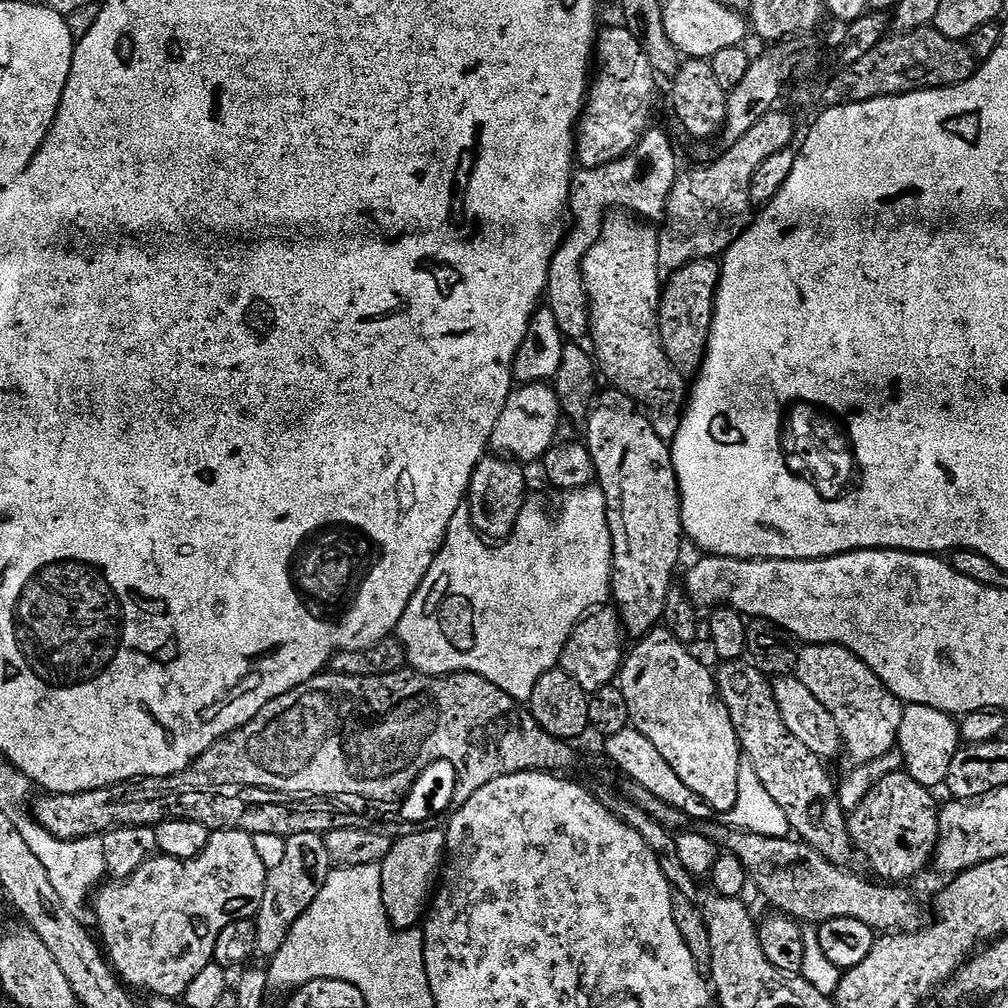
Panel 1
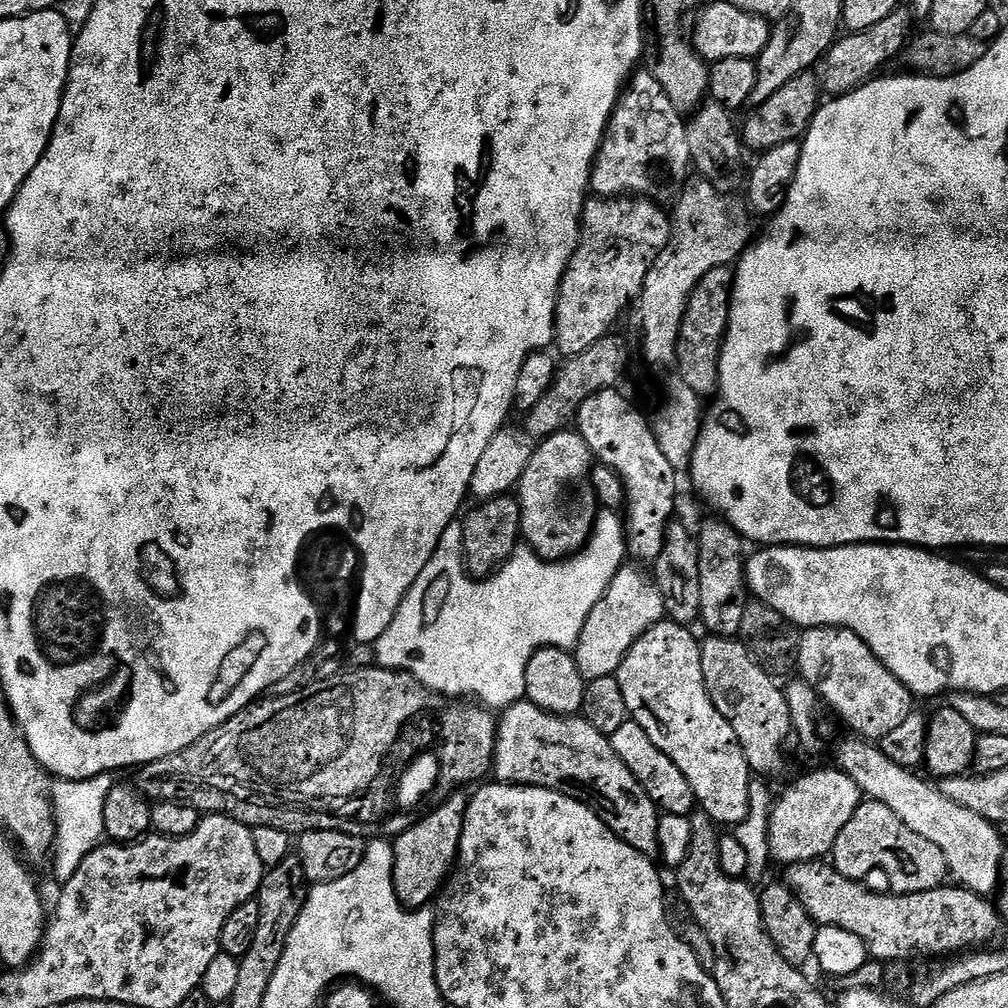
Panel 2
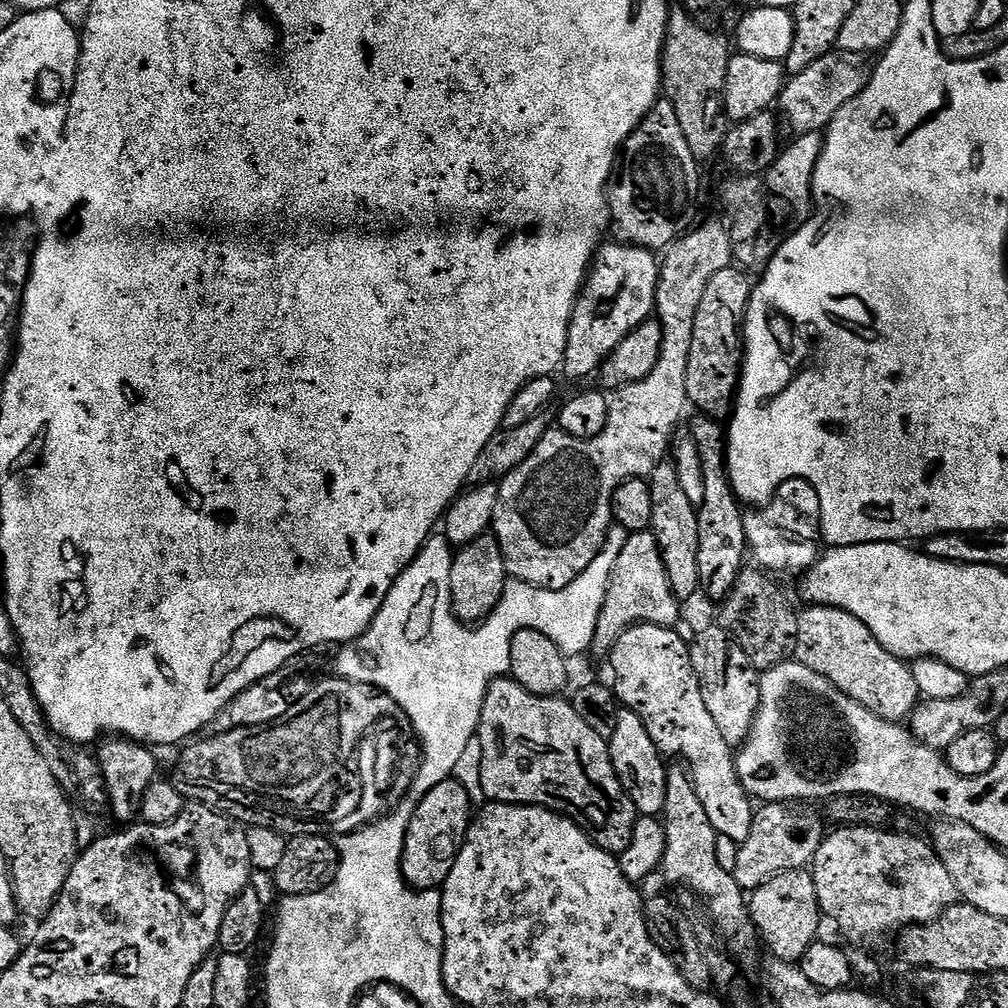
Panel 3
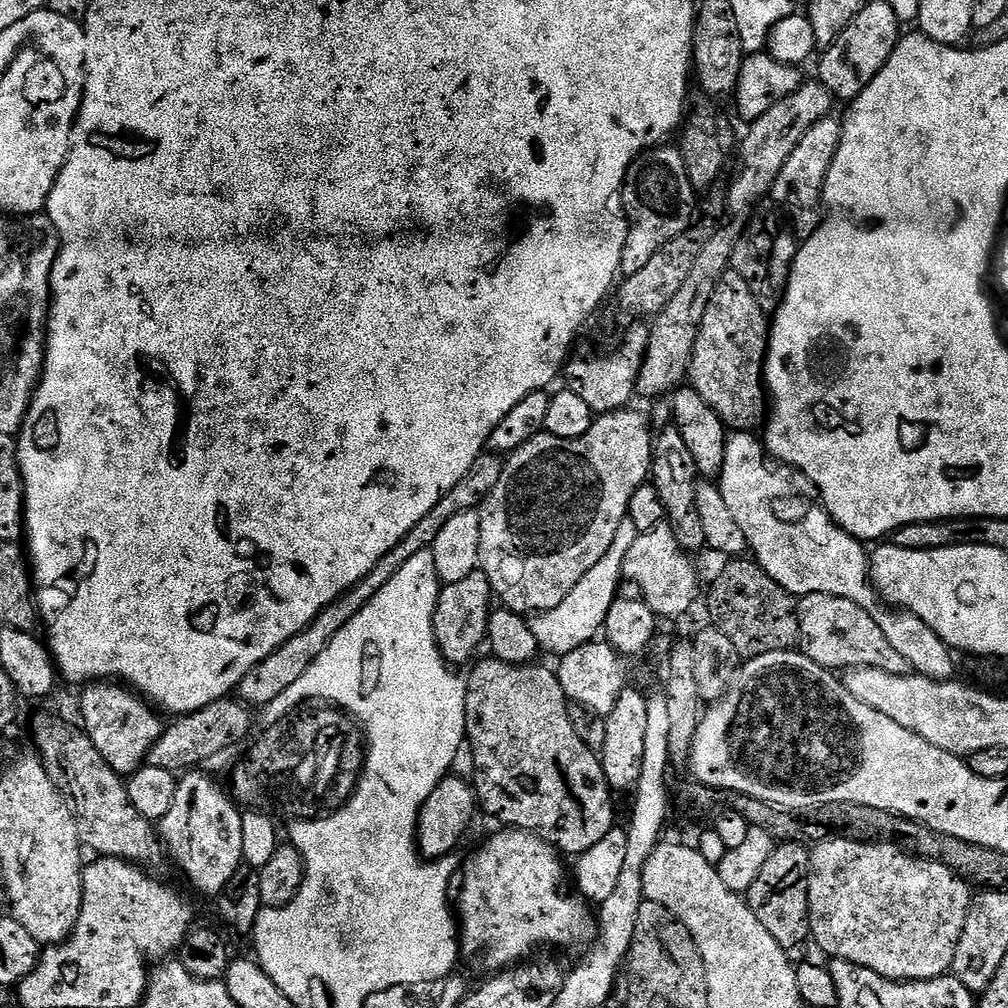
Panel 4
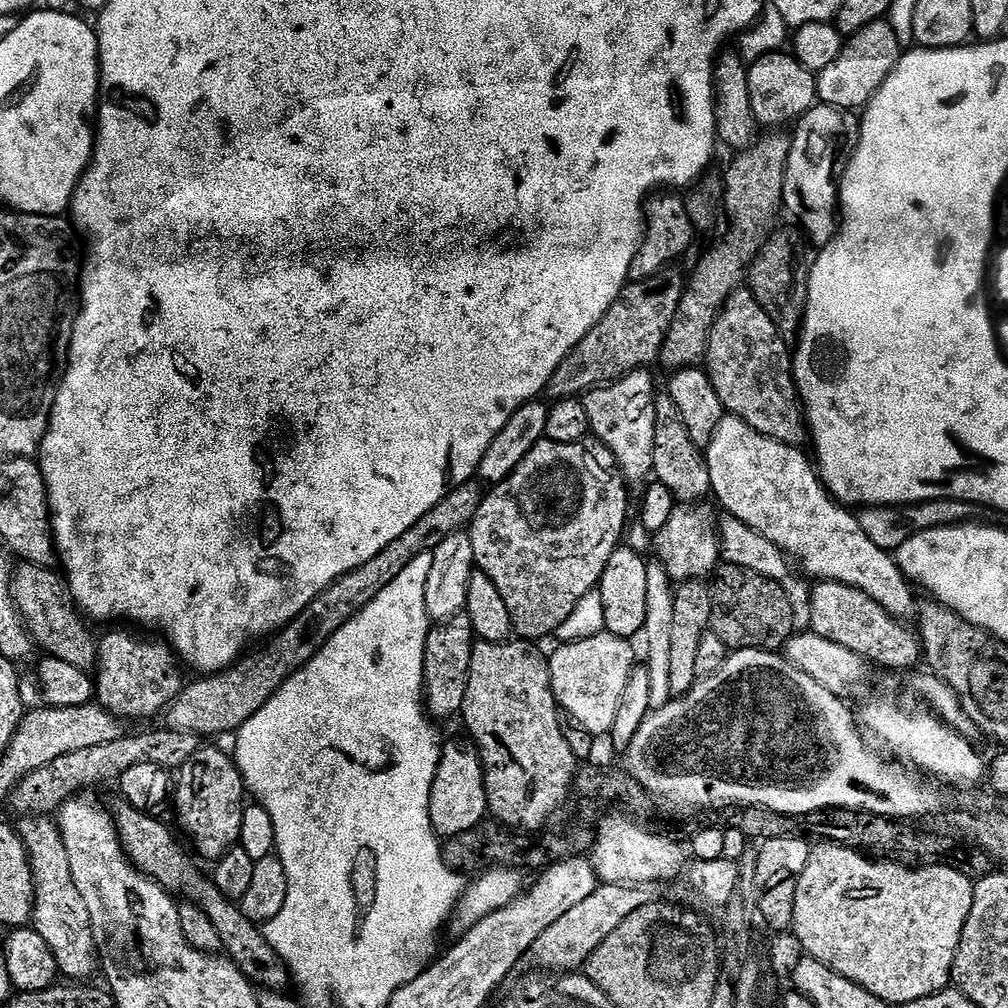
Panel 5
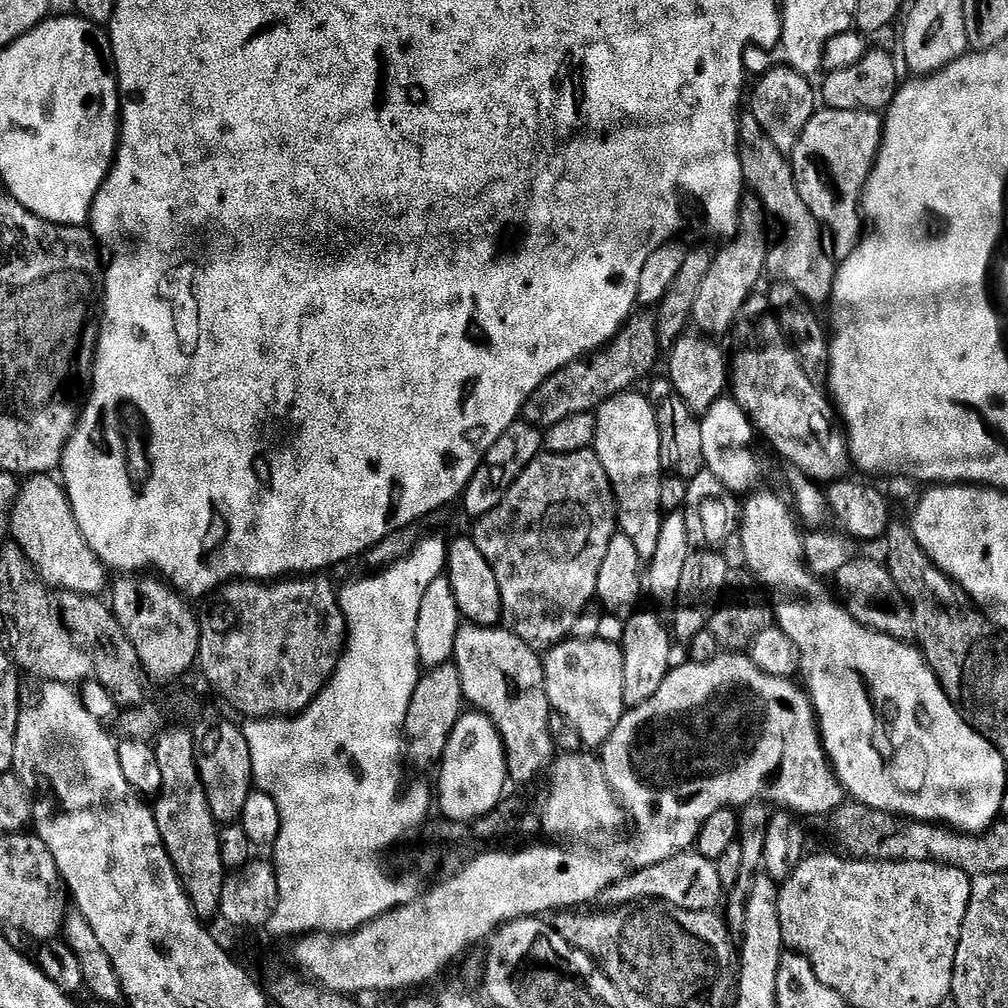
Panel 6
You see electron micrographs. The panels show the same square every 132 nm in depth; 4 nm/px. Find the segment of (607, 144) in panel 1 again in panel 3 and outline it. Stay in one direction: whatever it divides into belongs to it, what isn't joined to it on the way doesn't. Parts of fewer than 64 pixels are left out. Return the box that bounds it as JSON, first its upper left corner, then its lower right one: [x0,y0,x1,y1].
[606,98,700,250]

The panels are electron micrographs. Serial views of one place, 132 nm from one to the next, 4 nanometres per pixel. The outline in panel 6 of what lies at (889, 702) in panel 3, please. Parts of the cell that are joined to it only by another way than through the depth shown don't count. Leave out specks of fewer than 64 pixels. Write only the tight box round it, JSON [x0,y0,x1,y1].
[834,558,916,642]

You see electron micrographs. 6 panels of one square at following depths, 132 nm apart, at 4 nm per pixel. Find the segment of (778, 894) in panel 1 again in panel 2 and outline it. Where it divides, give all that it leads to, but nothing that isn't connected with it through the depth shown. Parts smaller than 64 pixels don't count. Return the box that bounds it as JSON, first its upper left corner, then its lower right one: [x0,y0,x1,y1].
[783,860,1002,962]

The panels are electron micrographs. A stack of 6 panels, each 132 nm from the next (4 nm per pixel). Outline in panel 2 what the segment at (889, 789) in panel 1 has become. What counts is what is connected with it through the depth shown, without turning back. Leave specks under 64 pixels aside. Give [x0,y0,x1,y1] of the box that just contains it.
[830,799,950,894]

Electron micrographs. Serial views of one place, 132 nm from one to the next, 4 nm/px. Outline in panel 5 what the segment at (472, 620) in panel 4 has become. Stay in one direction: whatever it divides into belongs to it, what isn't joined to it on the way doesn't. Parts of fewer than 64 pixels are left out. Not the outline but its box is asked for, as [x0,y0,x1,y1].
[423,614,473,721]

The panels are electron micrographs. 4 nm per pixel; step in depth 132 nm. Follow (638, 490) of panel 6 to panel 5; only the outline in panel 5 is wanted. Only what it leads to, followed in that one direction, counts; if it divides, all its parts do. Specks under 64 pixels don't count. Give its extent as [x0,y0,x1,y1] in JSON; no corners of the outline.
[582,370,658,486]

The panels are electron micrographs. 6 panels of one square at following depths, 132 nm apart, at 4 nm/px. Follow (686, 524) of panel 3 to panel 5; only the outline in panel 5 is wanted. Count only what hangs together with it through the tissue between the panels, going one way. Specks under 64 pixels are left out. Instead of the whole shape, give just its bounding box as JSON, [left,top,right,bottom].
[652,394,712,505]

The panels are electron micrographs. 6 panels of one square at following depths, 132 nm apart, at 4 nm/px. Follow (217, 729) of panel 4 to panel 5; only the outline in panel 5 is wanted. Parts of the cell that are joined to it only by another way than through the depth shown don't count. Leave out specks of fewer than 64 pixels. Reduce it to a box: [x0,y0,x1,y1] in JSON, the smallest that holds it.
[10,728,202,816]

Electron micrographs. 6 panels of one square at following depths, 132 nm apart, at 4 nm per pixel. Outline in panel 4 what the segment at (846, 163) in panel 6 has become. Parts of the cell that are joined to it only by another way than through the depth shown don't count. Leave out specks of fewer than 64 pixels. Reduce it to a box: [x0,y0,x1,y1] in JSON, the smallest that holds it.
[770,115,840,238]

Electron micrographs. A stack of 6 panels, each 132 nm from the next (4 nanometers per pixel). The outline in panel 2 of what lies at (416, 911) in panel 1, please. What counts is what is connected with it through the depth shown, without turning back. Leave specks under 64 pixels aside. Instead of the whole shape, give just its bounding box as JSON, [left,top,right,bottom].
[392,790,469,910]

